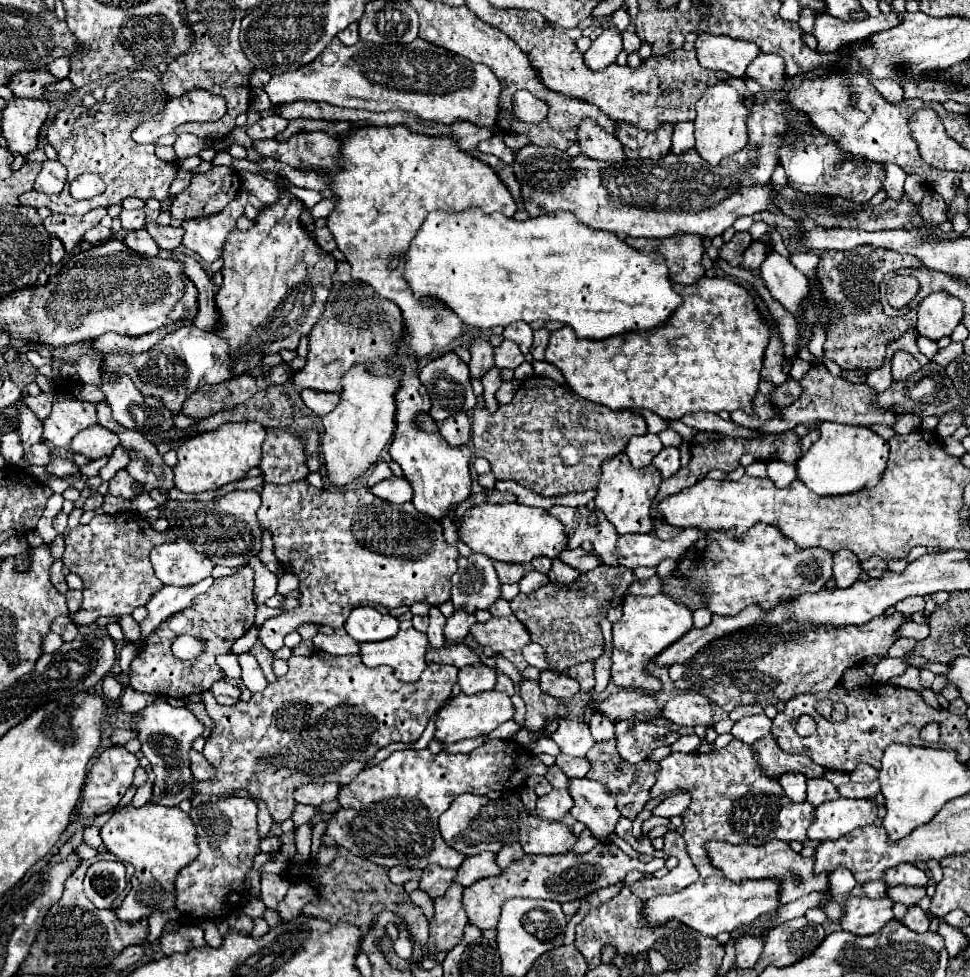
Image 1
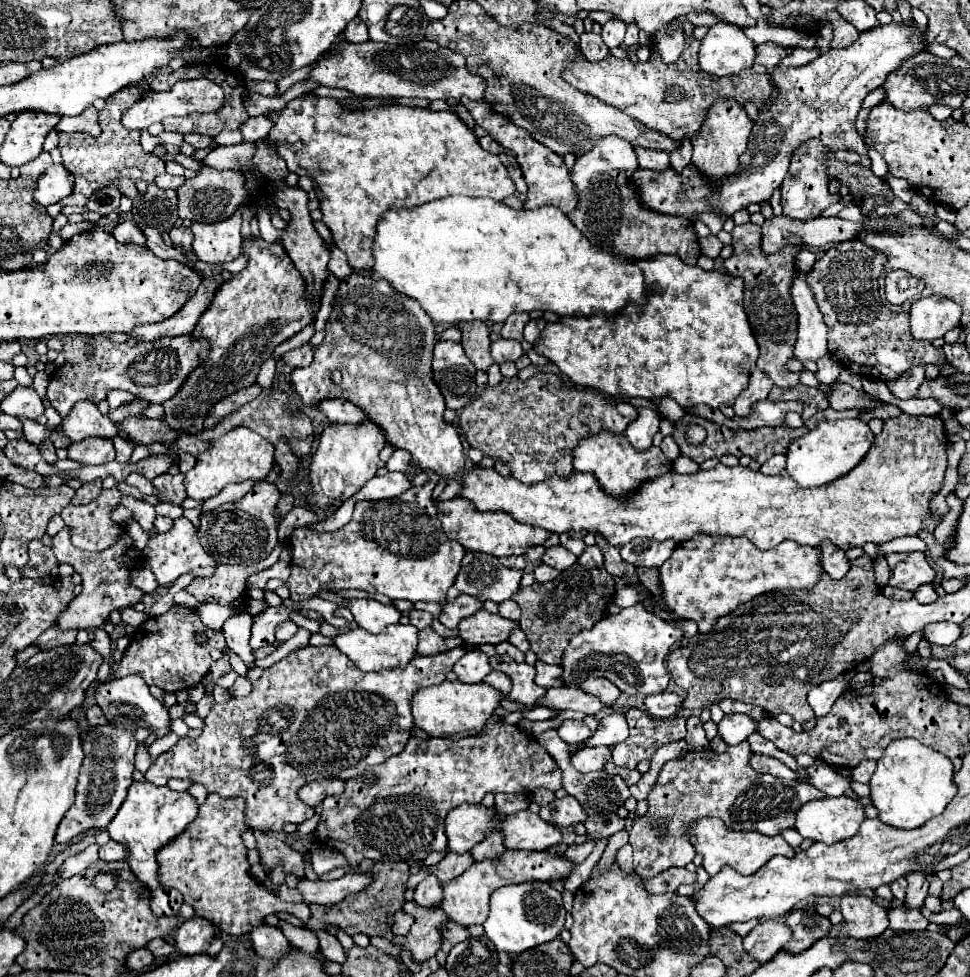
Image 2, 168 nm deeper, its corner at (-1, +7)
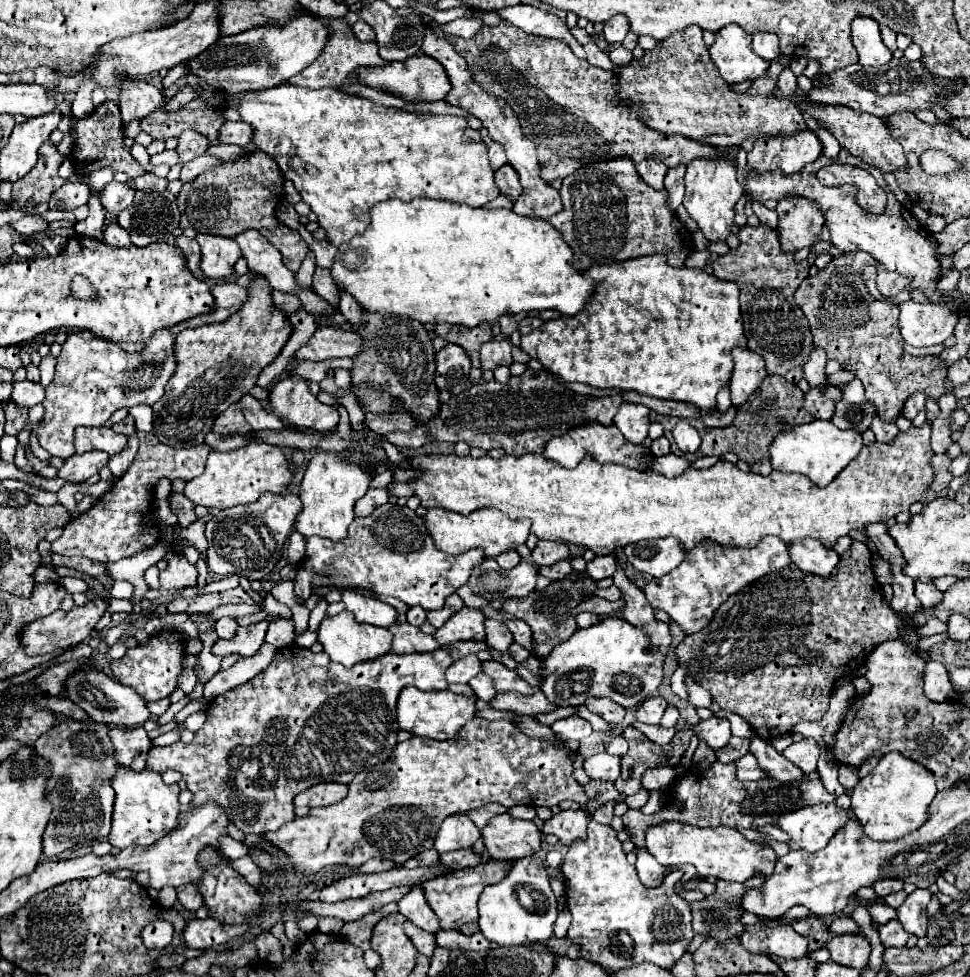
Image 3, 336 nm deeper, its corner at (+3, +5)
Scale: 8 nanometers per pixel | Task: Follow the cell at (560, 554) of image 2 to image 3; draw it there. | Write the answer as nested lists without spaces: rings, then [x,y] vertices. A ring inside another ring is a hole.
[[[540,539],[538,545],[532,549],[532,561],[542,567],[542,565],[554,565],[558,559],[564,559],[570,555],[570,547],[564,541],[546,541]]]

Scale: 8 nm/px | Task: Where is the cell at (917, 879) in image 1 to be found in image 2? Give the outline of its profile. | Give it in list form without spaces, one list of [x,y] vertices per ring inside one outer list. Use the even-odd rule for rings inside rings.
[[[906,873],[904,877],[908,881],[908,895],[906,897],[912,899],[912,903],[904,903],[904,905],[910,909],[918,909],[928,895],[928,885],[930,885],[928,875],[926,873]]]

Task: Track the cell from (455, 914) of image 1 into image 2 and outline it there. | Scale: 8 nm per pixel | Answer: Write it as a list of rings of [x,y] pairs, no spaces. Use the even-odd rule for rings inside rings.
[[[406,901],[402,909],[414,917],[414,925],[406,939],[394,937],[394,943],[410,949],[414,961],[428,961],[440,949],[442,935],[448,929],[446,925],[450,923],[450,919],[440,905],[420,907],[414,901]]]

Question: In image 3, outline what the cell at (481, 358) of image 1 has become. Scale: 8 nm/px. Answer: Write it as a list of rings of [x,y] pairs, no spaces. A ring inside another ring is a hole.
[[[436,323],[434,333],[442,337],[448,343],[460,345],[472,359],[474,367],[480,367],[480,345],[492,339],[490,323],[480,323],[476,327],[464,327],[464,325],[450,325],[450,323]]]

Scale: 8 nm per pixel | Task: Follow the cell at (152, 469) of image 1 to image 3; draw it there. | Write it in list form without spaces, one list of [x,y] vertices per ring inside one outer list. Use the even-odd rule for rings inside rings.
[[[182,493],[178,495],[170,495],[170,505],[172,505],[172,511],[178,515],[178,525],[180,527],[188,527],[190,523],[194,523],[198,517],[194,513],[194,503],[190,503]]]

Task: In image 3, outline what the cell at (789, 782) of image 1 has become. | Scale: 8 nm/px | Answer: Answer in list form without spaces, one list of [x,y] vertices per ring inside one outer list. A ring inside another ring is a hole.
[[[746,753],[744,757],[740,757],[736,761],[736,777],[740,781],[756,781],[756,779],[762,779],[766,775],[762,775],[762,771],[760,771],[758,761],[754,759],[754,755]]]

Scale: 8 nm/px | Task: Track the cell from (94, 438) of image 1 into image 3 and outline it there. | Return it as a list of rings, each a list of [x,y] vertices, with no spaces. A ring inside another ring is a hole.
[[[90,451],[86,455],[72,455],[70,459],[66,459],[64,467],[58,471],[60,479],[66,479],[70,483],[84,483],[86,479],[90,479],[92,475],[96,475],[106,463],[108,463],[108,455],[102,455],[102,451]]]

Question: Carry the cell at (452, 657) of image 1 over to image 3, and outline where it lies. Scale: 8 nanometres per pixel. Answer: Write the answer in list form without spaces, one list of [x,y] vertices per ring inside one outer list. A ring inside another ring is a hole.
[[[394,623],[388,627],[388,631],[394,635],[394,641],[392,641],[392,651],[394,653],[426,653],[426,651],[434,651],[438,649],[440,645],[434,643],[434,637],[432,635],[426,635],[422,633],[418,627],[410,625],[410,623]]]

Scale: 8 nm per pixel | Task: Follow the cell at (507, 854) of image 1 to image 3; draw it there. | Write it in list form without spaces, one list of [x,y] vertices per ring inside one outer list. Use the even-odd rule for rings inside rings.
[[[472,849],[462,851],[450,851],[440,855],[440,863],[448,865],[450,869],[464,869],[464,867],[476,867],[482,861],[480,855],[476,855]]]

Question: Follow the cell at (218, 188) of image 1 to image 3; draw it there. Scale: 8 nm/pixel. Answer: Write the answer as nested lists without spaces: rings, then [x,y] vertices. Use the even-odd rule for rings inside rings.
[[[262,151],[246,153],[230,163],[220,163],[212,171],[206,171],[198,175],[194,181],[182,185],[182,191],[176,199],[182,215],[180,229],[192,227],[198,233],[222,237],[234,237],[240,231],[256,229],[266,239],[270,239],[274,247],[278,247],[278,251],[284,257],[284,265],[292,273],[296,273],[308,253],[308,245],[298,231],[280,225],[276,219],[276,203],[282,197],[282,187],[284,177],[278,171],[278,165]]]

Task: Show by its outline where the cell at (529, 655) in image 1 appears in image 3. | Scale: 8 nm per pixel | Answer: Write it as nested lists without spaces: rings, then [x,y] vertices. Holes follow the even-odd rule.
[[[486,619],[486,621],[484,621],[484,627],[486,627],[486,643],[488,643],[492,649],[508,651],[510,643],[514,641],[512,635],[510,635],[510,629],[508,629],[504,623],[494,621],[494,619]]]

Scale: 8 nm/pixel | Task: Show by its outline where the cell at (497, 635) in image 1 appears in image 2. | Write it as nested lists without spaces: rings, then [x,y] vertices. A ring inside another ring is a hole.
[[[480,609],[472,617],[462,619],[458,631],[460,631],[460,639],[464,639],[468,645],[482,645],[482,643],[498,645],[502,641],[508,641],[510,633],[518,627],[520,625],[516,621]]]

